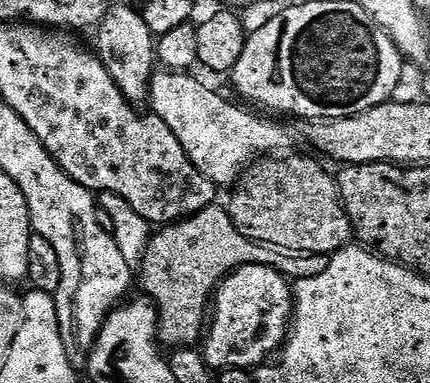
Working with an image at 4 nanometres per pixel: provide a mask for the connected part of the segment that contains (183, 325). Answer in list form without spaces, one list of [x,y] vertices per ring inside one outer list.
[[[213,203],[193,217],[185,217],[183,221],[175,221],[153,232],[138,270],[138,285],[144,288],[143,296],[159,310],[159,344],[169,345],[169,350],[175,351],[195,346],[201,340],[210,298],[231,270],[261,265],[278,271],[286,278],[301,281],[322,275],[328,262],[329,258],[322,253],[286,253],[273,245],[246,239],[246,235],[232,226],[232,216],[227,208]]]

